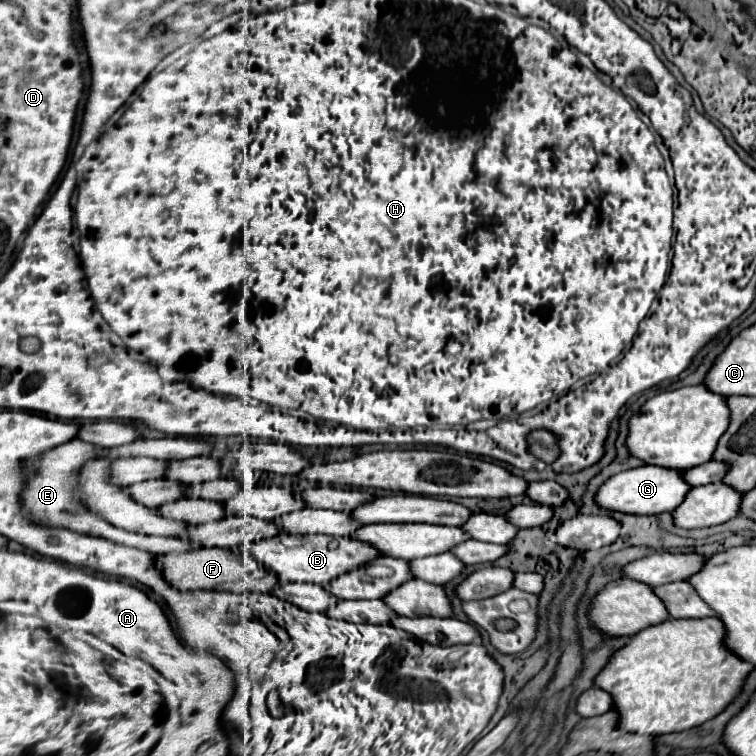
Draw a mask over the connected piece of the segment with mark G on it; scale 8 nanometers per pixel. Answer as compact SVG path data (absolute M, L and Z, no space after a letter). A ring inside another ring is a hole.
M640 466L634 470L624 470L612 478L608 478L596 492L594 502L602 510L610 512L624 512L624 514L636 514L636 516L652 516L652 514L662 514L662 512L672 512L690 486L682 480L680 470L668 470L660 466Z

